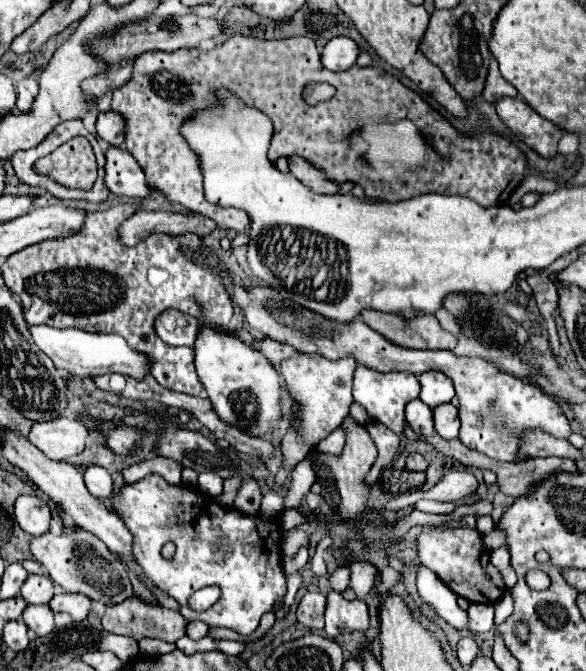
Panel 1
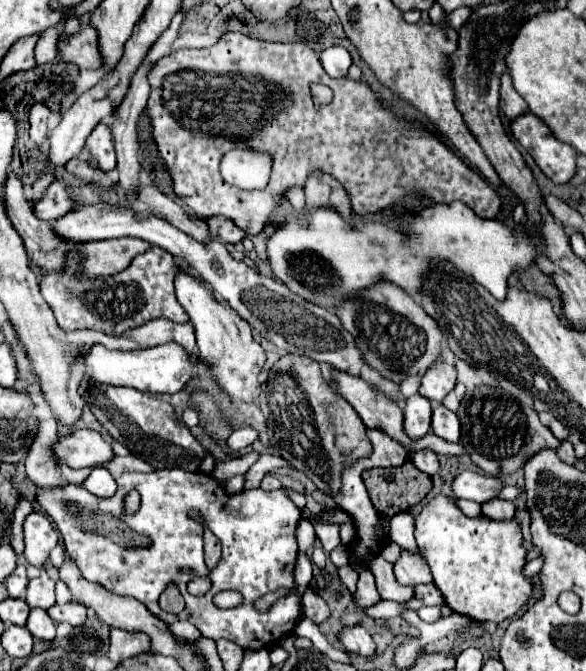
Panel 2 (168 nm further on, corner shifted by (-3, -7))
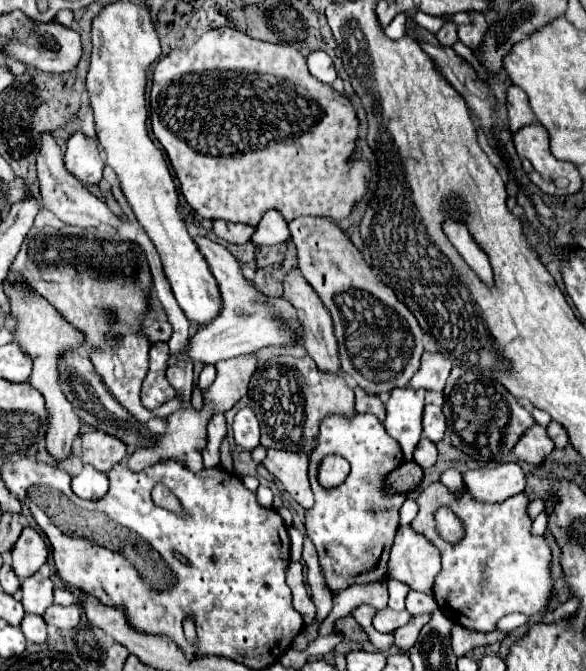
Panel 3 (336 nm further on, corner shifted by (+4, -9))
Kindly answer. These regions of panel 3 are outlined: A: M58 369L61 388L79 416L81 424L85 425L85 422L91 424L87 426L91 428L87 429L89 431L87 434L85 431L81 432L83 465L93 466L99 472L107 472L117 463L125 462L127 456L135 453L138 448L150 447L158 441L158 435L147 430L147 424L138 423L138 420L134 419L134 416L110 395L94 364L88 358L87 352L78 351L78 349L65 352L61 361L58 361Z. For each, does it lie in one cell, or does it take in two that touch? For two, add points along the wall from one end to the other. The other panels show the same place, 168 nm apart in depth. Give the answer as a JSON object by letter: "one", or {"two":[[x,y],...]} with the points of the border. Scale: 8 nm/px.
{"A":{"two":[[90,429],[96,428],[116,436],[126,446],[128,455]]}}

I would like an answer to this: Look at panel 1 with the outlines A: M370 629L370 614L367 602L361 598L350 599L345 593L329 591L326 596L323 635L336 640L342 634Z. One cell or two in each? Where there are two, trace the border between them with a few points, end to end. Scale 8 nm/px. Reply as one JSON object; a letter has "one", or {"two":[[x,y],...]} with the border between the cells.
{"A":"one"}

